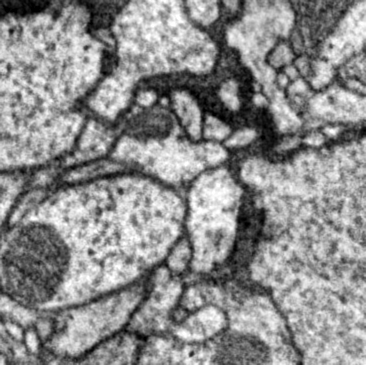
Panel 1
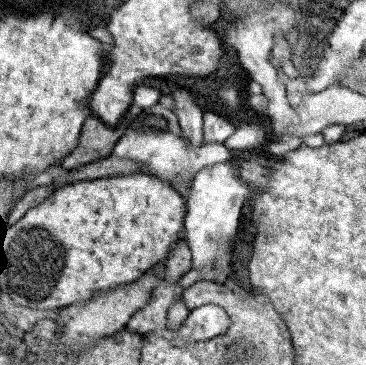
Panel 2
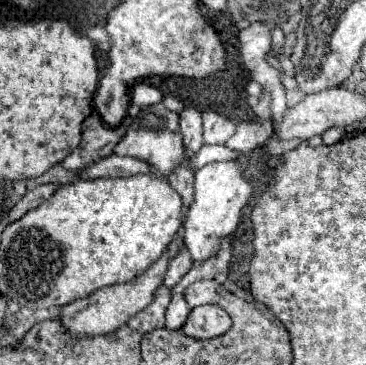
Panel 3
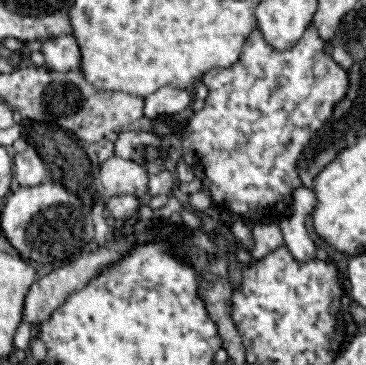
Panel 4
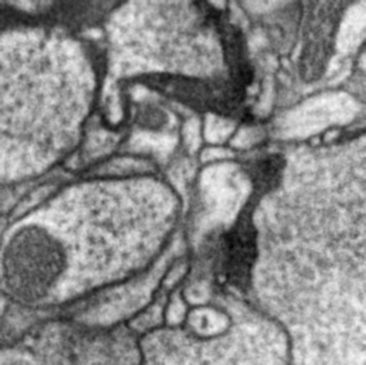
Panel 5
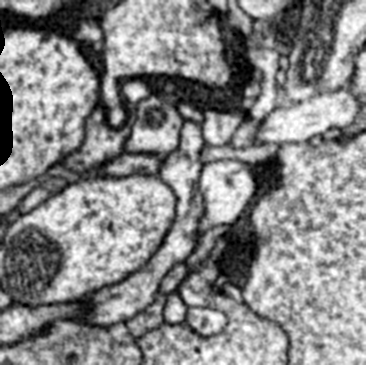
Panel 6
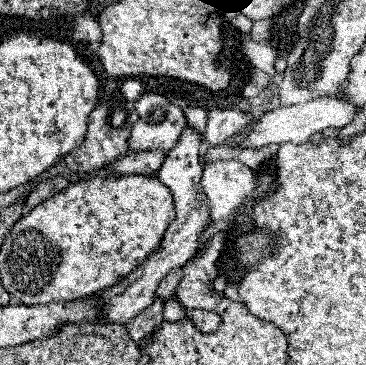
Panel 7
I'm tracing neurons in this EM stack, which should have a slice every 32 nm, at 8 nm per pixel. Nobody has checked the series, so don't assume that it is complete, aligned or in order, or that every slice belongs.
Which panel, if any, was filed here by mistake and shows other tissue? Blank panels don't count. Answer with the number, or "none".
4

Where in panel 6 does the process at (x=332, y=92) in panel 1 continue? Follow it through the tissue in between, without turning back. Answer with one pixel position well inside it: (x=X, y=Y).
(x=298, y=124)

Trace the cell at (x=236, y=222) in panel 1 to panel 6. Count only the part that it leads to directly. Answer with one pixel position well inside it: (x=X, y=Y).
(x=227, y=186)

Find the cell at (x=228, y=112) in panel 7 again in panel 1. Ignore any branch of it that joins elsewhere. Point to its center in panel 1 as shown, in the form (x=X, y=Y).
(x=215, y=129)

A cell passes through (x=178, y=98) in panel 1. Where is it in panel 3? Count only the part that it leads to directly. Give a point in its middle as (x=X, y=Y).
(x=191, y=120)

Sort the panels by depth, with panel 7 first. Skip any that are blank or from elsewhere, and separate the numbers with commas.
7, 6, 5, 3, 2, 1

